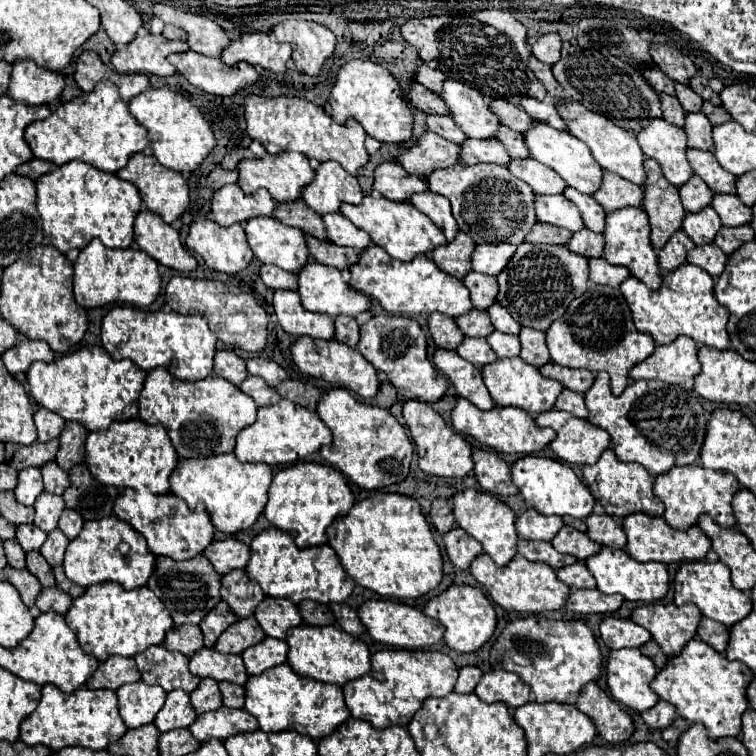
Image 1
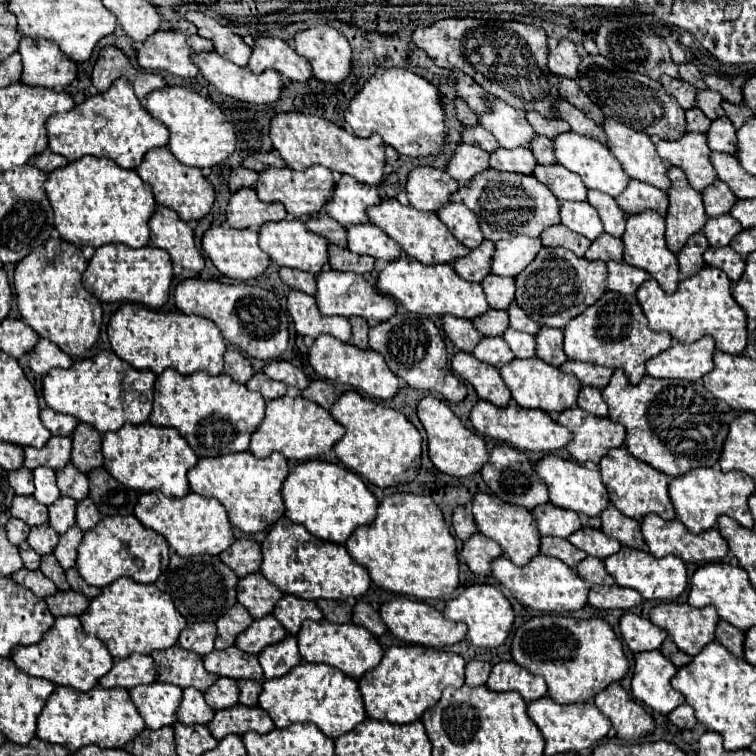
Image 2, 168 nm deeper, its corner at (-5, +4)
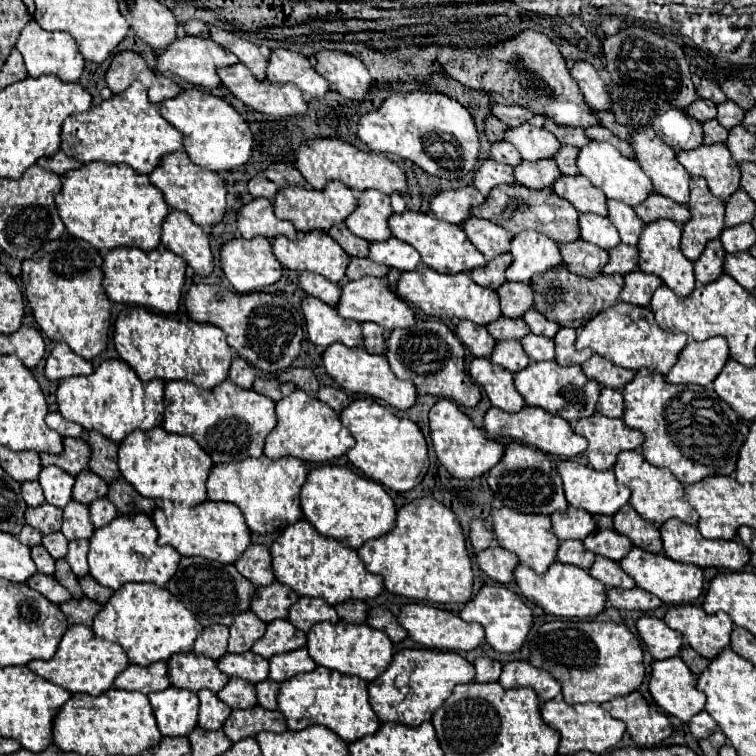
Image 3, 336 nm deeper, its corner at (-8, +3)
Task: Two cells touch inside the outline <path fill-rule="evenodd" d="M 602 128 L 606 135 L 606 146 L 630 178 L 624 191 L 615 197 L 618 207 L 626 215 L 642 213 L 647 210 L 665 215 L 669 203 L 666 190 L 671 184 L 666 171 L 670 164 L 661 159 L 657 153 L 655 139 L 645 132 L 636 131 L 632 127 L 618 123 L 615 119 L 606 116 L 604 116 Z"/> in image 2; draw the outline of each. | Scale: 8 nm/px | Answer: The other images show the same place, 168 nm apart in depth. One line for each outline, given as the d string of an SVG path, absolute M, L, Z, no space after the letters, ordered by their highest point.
M604 116L602 124L603 132L606 135L606 146L611 151L617 161L621 164L623 171L629 178L639 179L643 183L649 183L653 187L658 187L662 191L669 189L671 181L666 174L669 168L669 162L661 159L655 148L655 139L645 134L645 132L636 131L624 123L618 123L615 119Z
M632 178L629 179L624 191L615 197L615 201L626 215L642 213L647 210L665 215L669 203L666 191Z

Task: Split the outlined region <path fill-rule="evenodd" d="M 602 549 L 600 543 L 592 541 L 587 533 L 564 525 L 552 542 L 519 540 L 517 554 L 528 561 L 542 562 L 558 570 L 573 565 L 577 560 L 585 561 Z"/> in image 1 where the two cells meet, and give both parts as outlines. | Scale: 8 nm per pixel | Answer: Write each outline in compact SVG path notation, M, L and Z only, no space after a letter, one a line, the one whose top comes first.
M564 525L560 529L551 544L555 551L572 555L580 561L585 561L589 556L596 555L602 549L602 545L592 541L587 533L581 533L575 527L568 525Z
M519 540L517 554L528 559L528 561L542 562L550 565L555 570L577 562L576 557L555 551L551 542L547 541Z

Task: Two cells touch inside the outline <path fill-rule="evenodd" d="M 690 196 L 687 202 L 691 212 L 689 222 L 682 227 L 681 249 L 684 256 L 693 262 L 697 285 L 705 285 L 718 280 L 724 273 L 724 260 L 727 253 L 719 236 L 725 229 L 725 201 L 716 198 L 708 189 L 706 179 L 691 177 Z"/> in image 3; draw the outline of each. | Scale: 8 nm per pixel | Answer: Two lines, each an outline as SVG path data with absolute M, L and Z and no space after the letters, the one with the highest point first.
M691 177L689 187L687 206L691 218L682 227L681 249L694 263L704 252L705 244L719 239L725 229L725 201L711 194L704 178Z
M719 239L705 244L705 250L693 263L697 285L705 285L718 280L724 273L724 260L727 253Z

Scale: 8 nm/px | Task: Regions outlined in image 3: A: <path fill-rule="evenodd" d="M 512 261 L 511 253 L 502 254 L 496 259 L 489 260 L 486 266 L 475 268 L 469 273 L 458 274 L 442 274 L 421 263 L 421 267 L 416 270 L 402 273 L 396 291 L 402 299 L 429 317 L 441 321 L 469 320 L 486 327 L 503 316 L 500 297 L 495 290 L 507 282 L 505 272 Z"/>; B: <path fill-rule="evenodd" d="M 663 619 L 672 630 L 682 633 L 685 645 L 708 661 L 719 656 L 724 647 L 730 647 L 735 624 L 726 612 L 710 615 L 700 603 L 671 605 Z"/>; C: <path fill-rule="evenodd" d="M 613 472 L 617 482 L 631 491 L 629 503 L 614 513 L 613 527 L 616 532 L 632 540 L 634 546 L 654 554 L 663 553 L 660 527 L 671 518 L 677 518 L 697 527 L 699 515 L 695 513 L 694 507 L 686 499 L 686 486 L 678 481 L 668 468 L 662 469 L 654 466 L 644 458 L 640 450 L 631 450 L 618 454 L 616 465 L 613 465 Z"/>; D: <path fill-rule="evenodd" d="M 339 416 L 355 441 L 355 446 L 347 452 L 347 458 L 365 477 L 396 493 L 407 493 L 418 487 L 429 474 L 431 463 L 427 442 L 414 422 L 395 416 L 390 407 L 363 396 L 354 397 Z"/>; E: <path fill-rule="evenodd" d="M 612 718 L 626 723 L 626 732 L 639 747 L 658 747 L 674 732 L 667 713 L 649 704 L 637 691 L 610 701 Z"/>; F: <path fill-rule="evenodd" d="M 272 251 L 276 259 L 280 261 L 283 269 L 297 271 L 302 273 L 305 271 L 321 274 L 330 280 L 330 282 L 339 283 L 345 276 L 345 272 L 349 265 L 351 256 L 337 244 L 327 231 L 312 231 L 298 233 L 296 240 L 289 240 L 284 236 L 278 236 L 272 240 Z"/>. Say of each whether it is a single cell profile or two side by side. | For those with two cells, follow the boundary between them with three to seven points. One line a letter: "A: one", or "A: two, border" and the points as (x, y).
A: two, border (469, 273), (477, 283), (494, 291)
B: one
C: two, border (629, 502), (645, 519), (659, 527)
D: one
E: one
F: one

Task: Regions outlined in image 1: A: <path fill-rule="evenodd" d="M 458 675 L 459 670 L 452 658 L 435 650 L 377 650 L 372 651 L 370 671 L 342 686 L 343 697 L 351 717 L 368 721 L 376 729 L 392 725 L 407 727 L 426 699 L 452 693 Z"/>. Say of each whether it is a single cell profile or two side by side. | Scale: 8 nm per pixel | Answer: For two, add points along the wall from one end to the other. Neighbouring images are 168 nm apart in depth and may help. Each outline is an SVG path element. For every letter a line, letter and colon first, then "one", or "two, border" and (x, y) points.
A: one

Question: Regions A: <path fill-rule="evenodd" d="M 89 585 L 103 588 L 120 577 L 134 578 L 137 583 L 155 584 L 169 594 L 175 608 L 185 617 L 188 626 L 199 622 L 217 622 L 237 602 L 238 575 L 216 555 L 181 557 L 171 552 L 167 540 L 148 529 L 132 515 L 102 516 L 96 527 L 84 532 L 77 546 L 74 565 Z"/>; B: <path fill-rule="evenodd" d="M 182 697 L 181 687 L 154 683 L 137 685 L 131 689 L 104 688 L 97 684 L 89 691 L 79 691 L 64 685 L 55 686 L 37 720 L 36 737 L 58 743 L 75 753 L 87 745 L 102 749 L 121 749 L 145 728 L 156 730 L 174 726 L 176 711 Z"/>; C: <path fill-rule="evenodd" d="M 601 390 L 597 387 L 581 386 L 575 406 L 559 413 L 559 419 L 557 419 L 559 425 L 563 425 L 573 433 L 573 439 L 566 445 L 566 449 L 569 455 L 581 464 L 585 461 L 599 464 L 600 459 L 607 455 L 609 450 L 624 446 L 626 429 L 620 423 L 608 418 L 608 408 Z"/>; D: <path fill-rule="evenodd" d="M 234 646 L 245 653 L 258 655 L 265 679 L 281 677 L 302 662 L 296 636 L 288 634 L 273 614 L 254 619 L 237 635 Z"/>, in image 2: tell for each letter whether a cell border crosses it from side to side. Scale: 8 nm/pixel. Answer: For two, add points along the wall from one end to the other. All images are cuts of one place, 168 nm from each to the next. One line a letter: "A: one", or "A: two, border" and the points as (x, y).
A: two, border (171, 552), (168, 565), (154, 580), (154, 583)
B: two, border (128, 690), (128, 696), (146, 727)
C: two, border (575, 406), (597, 416), (607, 417)
D: two, border (287, 633), (279, 641), (268, 645), (258, 654)

